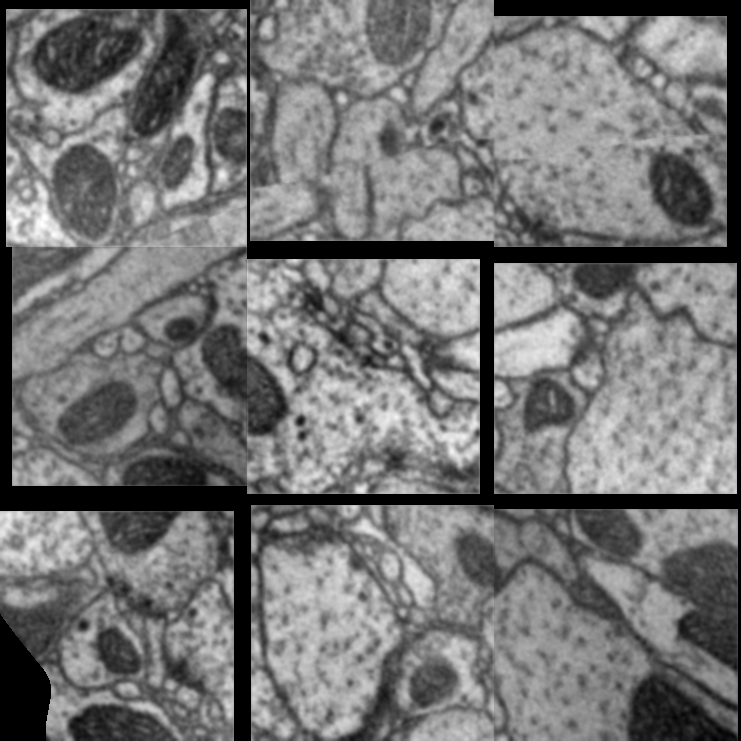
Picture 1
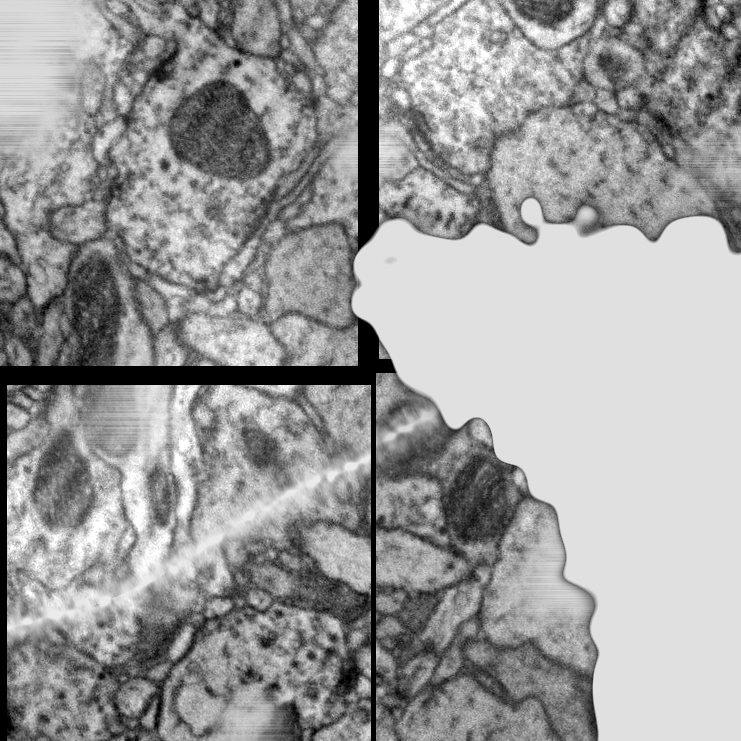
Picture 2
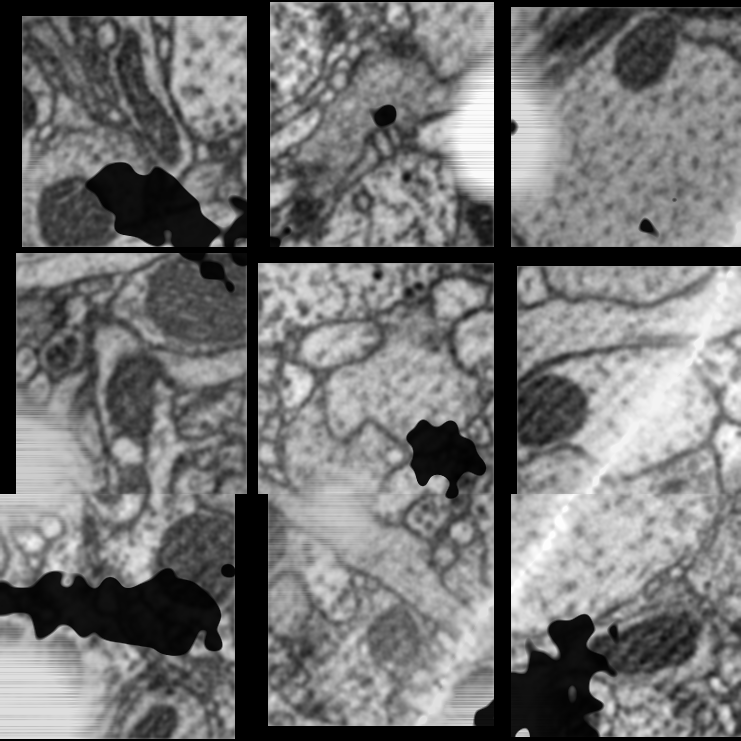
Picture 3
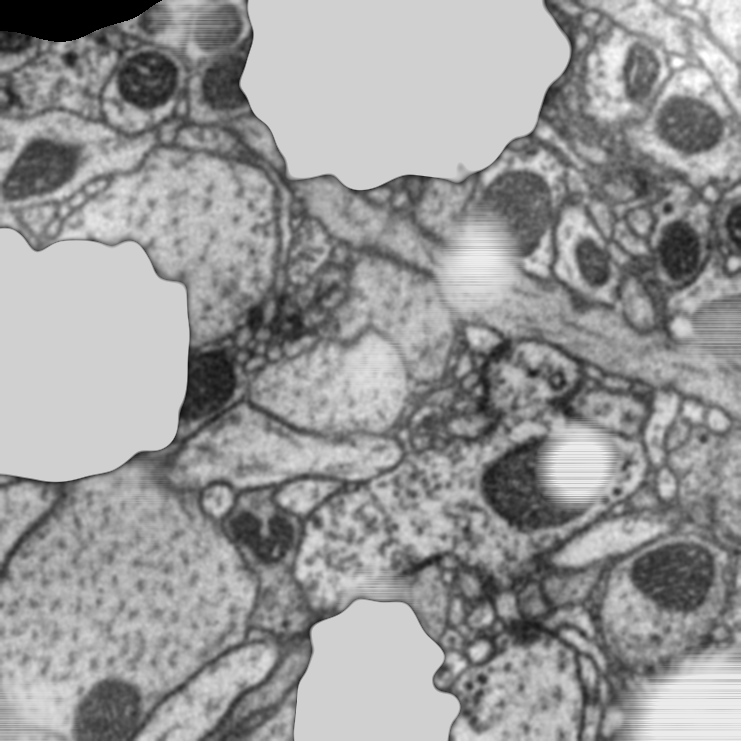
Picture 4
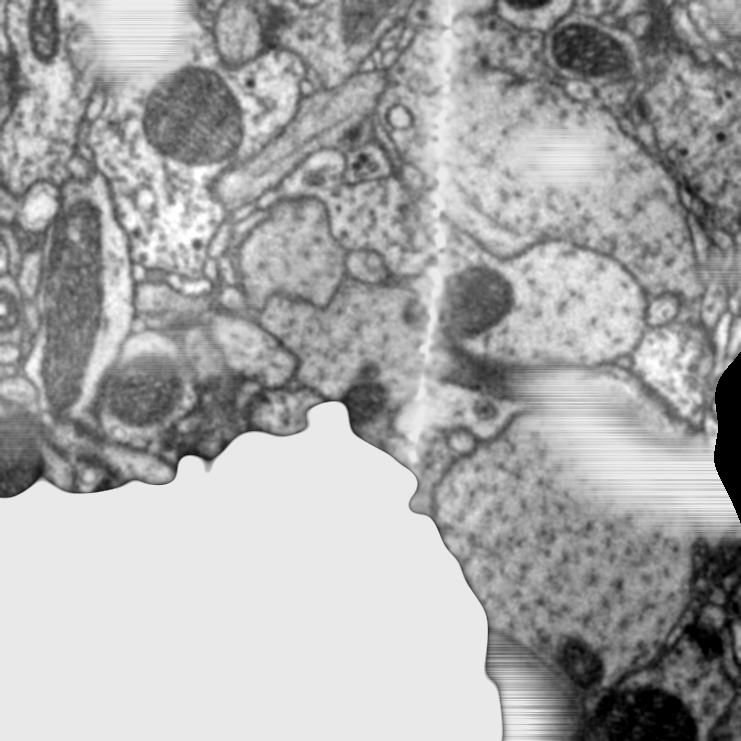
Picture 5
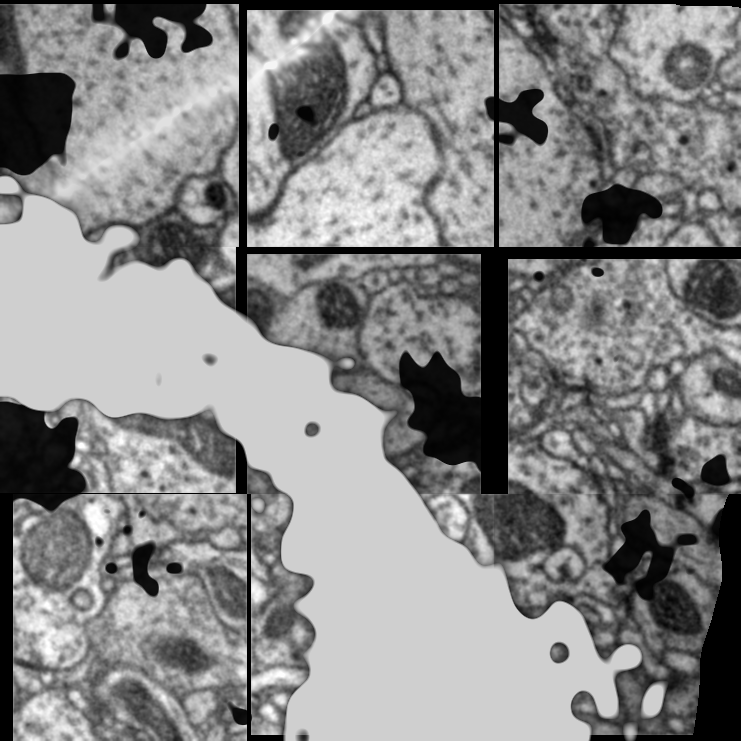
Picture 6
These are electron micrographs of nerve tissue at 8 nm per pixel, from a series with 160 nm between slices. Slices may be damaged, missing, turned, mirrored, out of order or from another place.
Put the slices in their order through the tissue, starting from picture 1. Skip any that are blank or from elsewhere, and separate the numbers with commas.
1, 4, 3, 5, 2, 6

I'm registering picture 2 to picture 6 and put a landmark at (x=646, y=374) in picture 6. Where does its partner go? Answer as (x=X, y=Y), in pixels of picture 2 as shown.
(x=431, y=45)

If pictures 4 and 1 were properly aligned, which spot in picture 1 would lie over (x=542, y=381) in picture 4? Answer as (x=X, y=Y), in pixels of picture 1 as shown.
(x=248, y=300)

